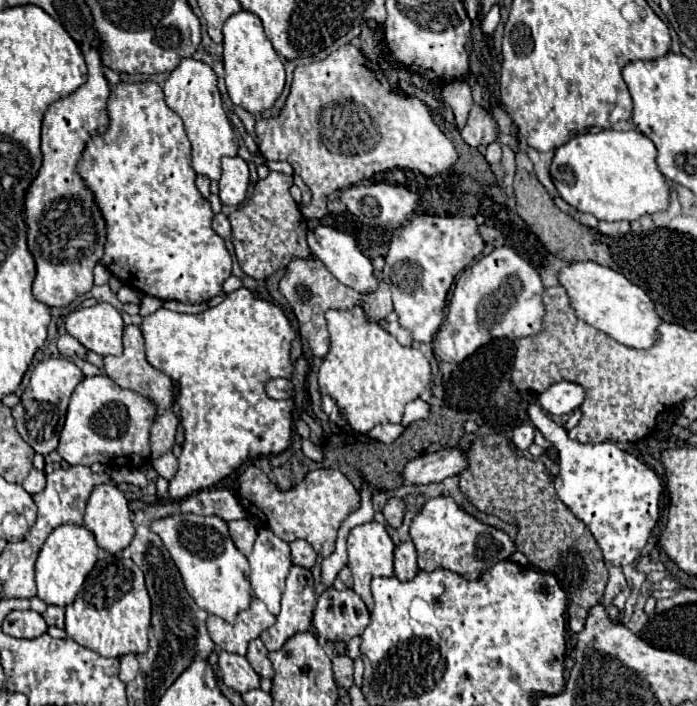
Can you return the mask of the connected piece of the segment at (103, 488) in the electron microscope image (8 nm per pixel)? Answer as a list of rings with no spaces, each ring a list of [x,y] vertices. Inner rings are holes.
[[[113,482],[93,488],[85,510],[85,528],[111,554],[121,552],[133,540],[135,530],[127,500]]]

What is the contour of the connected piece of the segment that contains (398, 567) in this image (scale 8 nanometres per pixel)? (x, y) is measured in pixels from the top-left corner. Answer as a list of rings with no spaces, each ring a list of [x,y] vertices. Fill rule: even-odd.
[[[411,540],[401,542],[395,548],[395,576],[399,580],[411,580],[419,572],[417,568],[417,554]]]

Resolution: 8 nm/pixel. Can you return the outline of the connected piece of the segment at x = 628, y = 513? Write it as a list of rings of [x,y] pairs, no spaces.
[[[529,404],[527,414],[529,422],[559,452],[559,476],[555,478],[557,496],[579,520],[585,522],[607,562],[613,566],[633,564],[641,556],[641,550],[659,520],[661,480],[657,474],[639,458],[619,450],[612,442],[581,444],[571,440],[565,428],[555,424],[539,404]]]

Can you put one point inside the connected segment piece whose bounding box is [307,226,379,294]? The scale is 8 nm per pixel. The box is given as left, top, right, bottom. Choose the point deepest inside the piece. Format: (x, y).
(337, 250)

